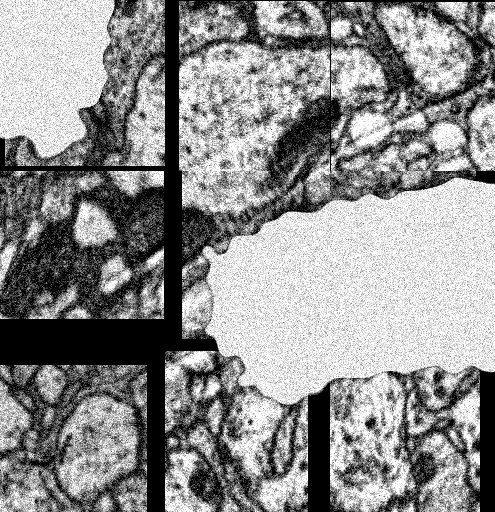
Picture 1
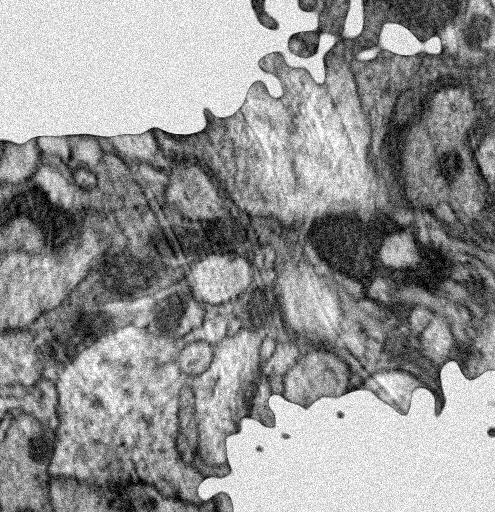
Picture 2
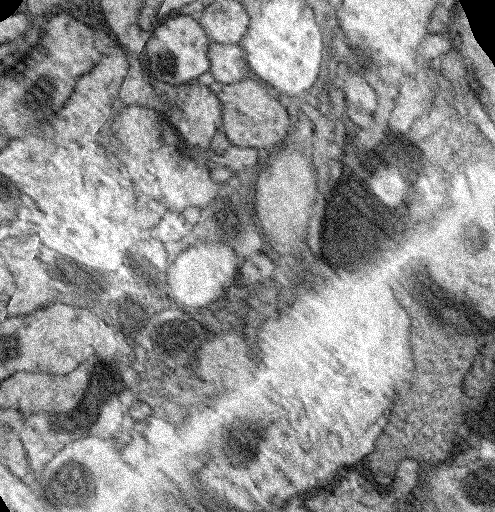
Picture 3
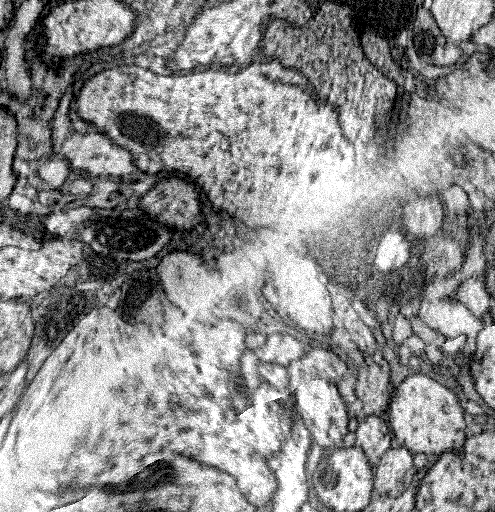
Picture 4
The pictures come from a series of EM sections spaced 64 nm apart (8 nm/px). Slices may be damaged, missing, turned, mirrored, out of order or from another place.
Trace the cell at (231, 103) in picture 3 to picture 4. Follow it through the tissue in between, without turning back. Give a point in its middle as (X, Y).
(361, 373)

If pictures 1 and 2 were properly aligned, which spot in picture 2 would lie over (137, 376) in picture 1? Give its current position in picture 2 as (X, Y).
(339, 359)

